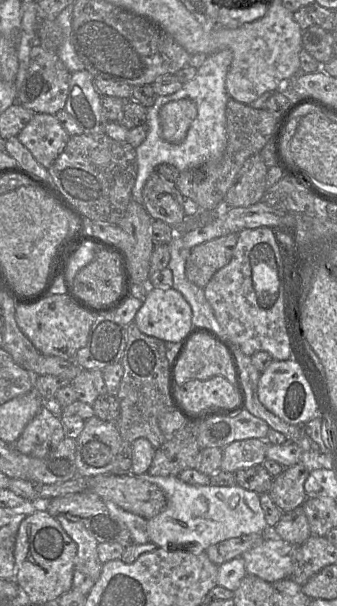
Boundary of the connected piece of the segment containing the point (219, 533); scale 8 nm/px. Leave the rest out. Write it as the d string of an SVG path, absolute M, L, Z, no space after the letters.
M144 473L136 478L159 486L167 498L166 508L157 516L148 520L148 535L151 543L159 548L175 551L186 551L186 547L206 551L209 547L224 540L254 533L269 533L264 511L260 504L260 495L240 486L217 487L212 485L194 486L179 479L178 476L160 477Z

